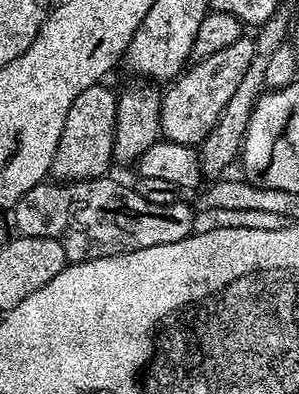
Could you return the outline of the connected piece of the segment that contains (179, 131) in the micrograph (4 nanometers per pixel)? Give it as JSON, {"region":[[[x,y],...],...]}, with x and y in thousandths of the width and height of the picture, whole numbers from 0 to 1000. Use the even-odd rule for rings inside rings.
{"region":[[[809,94],[786,109],[776,109],[746,129],[732,129],[712,140],[699,140],[686,150],[656,152],[639,168],[629,168],[569,213],[562,228],[552,226],[538,251],[535,277],[535,340],[569,363],[625,365],[632,371],[662,371],[686,353],[692,338],[716,325],[729,307],[732,289],[769,256],[776,239],[786,236],[789,218],[813,206],[813,185],[826,185],[826,175],[839,165],[839,155],[853,145],[853,114],[846,99]]]}

